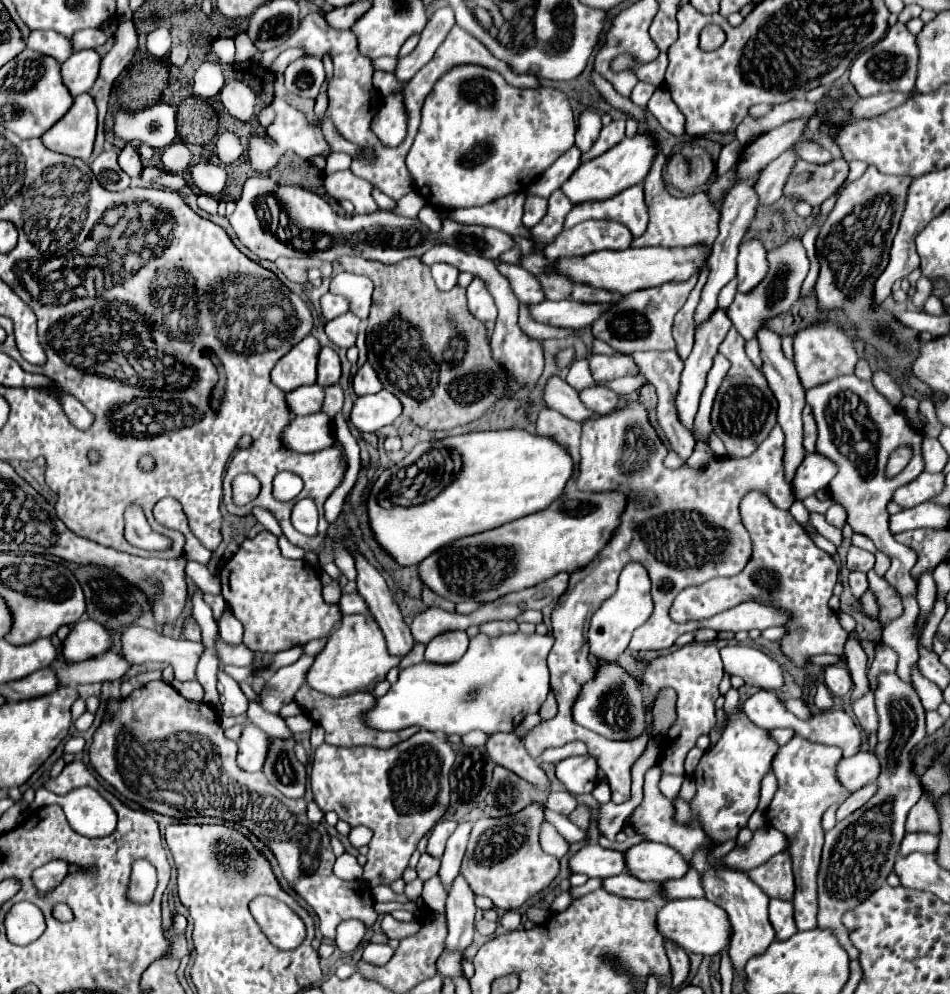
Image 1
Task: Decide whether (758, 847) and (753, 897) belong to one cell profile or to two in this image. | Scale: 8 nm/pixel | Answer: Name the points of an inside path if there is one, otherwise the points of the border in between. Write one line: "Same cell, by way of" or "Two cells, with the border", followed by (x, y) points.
Two cells, with the border (721, 858), (722, 863), (726, 867), (749, 873)

